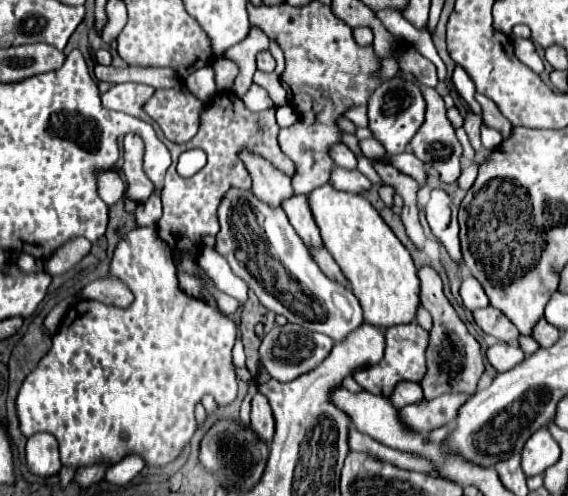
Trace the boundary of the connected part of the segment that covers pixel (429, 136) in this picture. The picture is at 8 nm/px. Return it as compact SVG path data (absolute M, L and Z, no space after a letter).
M420 83L420 91L426 99L426 121L422 123L422 127L418 129L418 133L414 135L414 139L410 141L410 149L412 153L424 161L428 167L436 169L440 173L440 179L444 183L454 183L460 177L460 155L462 155L462 145L458 143L456 135L454 135L454 127L450 125L450 121L446 119L446 107L442 97L438 95L436 89L426 87Z

